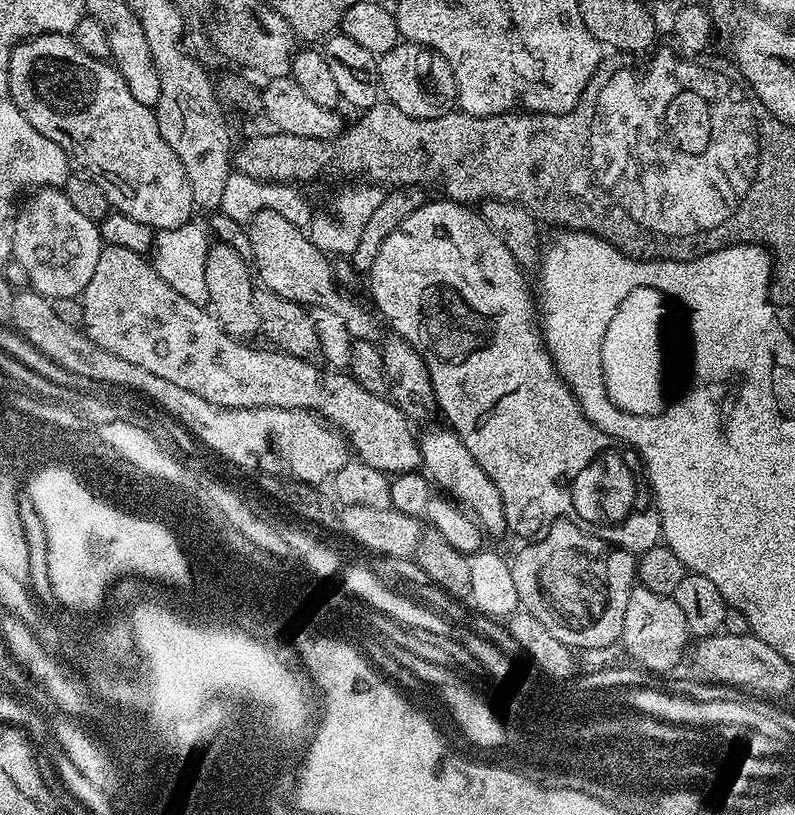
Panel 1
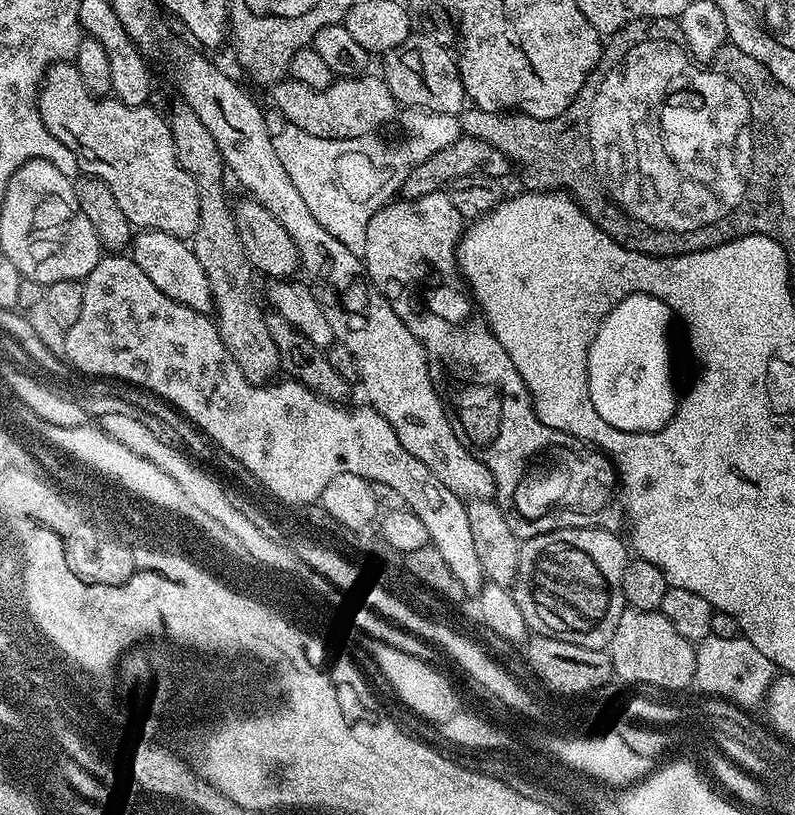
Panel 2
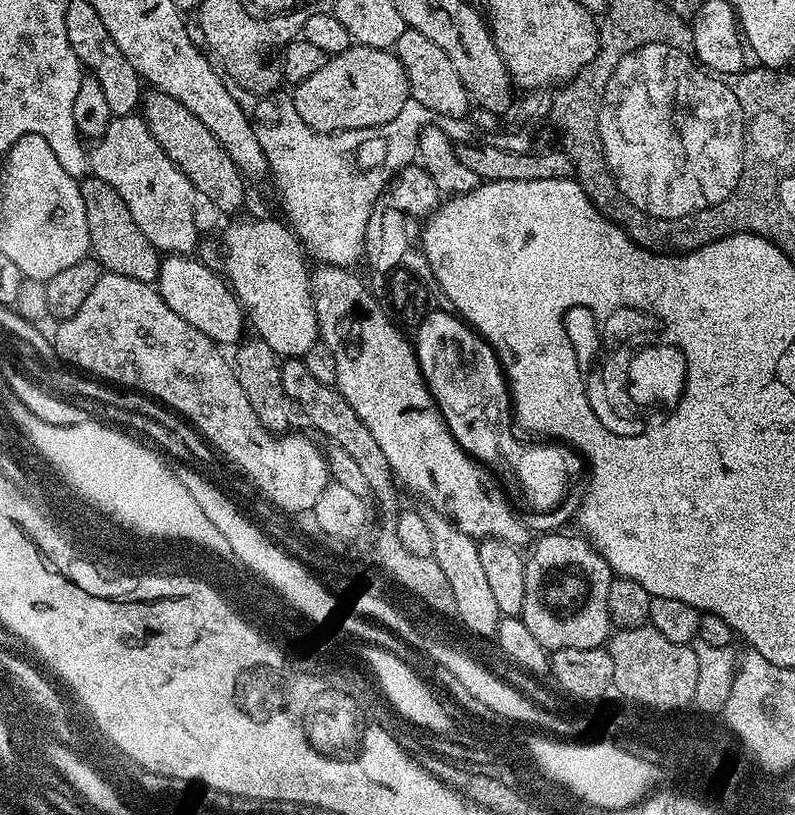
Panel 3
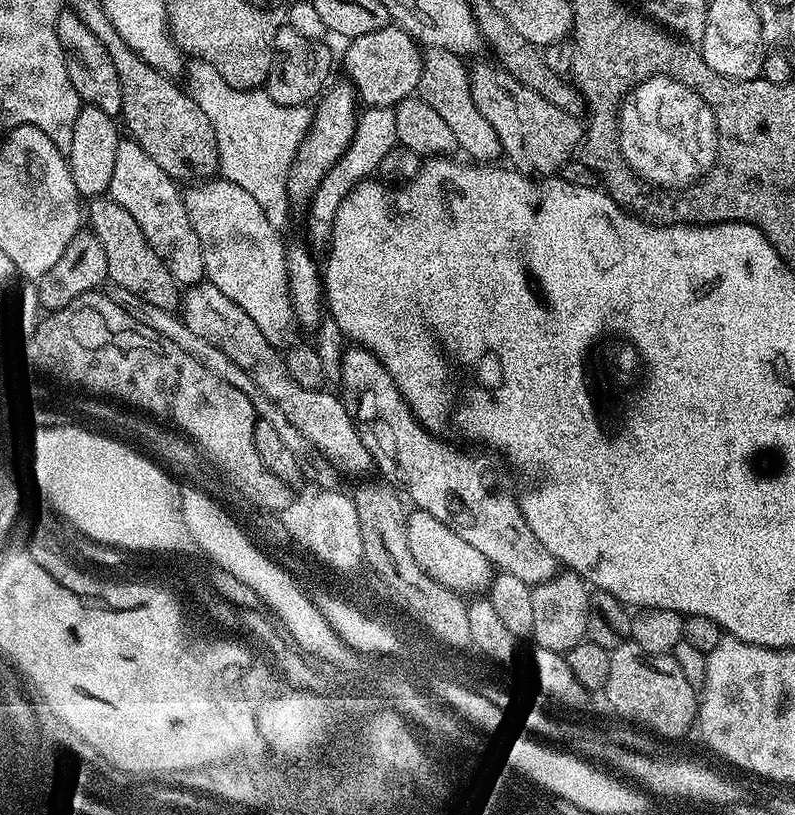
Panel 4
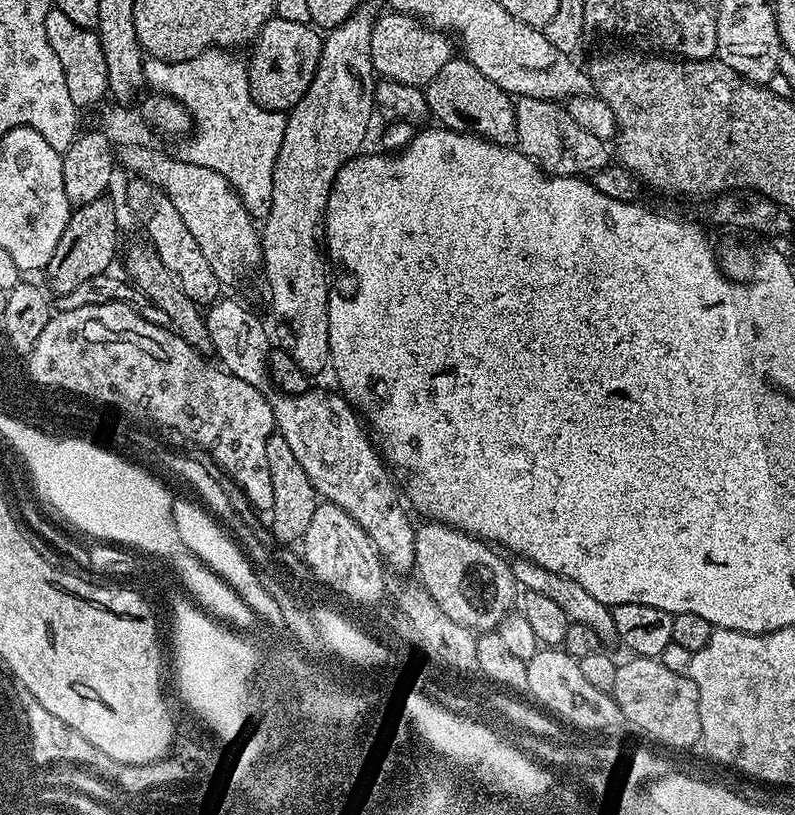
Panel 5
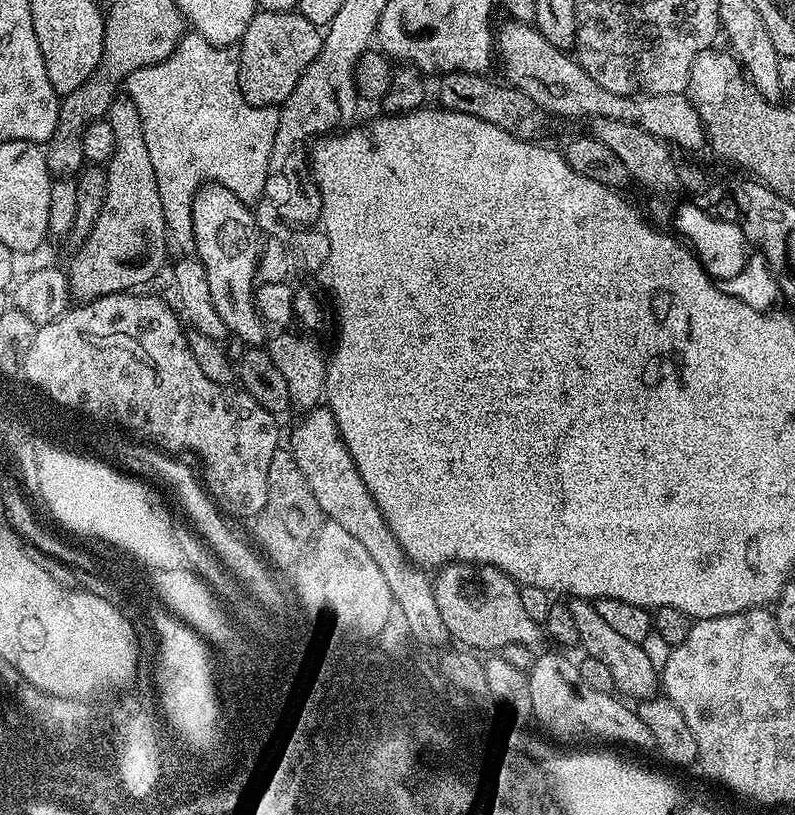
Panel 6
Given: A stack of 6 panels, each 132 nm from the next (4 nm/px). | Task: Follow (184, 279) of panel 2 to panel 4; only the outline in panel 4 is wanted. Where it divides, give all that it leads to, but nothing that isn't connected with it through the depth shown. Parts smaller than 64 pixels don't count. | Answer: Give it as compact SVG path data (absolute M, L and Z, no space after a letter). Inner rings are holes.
M207 282L191 285L182 296L182 319L186 326L206 338L211 345L218 346L238 366L242 366L266 392L267 397L278 404L289 422L304 435L307 443L312 448L316 447L313 449L323 454L339 473L349 472L352 476L363 477L368 474L363 472L373 471L370 450L366 450L360 431L356 428L356 421L352 419L352 413L343 399L329 390L306 390L298 386L298 382L290 378L290 370L286 370L281 349L270 346L262 330L254 326L254 318L250 318L242 306L230 302L230 298L226 298L218 286Z

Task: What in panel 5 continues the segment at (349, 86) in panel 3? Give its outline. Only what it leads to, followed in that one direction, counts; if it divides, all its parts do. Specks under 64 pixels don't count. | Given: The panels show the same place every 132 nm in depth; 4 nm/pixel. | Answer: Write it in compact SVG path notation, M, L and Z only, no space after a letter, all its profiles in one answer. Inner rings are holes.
M388 10L381 20L379 17L373 23L370 54L373 69L377 73L381 72L379 75L383 79L426 86L432 81L434 74L438 74L438 70L442 70L442 66L453 59L454 44L443 31L429 26L423 19L406 12Z

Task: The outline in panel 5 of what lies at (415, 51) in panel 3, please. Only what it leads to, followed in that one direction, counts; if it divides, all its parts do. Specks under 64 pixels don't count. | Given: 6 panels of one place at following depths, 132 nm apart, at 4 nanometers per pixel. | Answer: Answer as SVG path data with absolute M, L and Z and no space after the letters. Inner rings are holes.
M453 58L434 74L434 78L426 85L426 95L428 97L428 110L434 117L437 116L439 123L446 128L455 128L457 130L467 130L475 135L482 136L491 144L502 144L505 146L515 145L516 142L516 107L511 95L503 92L478 66L471 64L469 60L463 58Z

